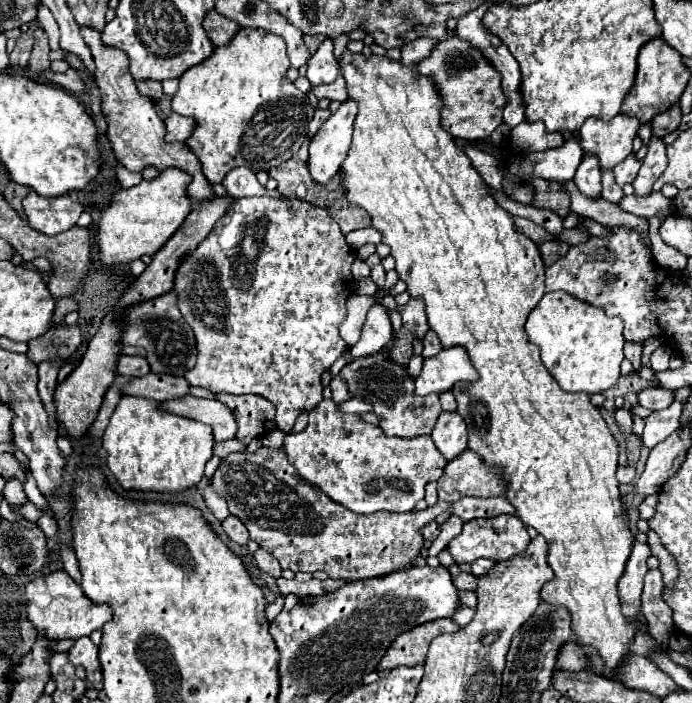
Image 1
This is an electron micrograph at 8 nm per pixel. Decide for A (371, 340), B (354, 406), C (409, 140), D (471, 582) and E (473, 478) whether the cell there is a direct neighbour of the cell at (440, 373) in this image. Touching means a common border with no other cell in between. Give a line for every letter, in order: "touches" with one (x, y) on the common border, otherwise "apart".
A: apart
B: apart
C: touches (471, 363)
D: apart
E: apart

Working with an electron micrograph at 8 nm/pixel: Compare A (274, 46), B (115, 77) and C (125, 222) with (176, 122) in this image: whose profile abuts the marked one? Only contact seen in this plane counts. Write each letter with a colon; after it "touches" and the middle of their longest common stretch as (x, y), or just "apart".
A: touches (191, 119)
B: touches (168, 141)
C: apart

